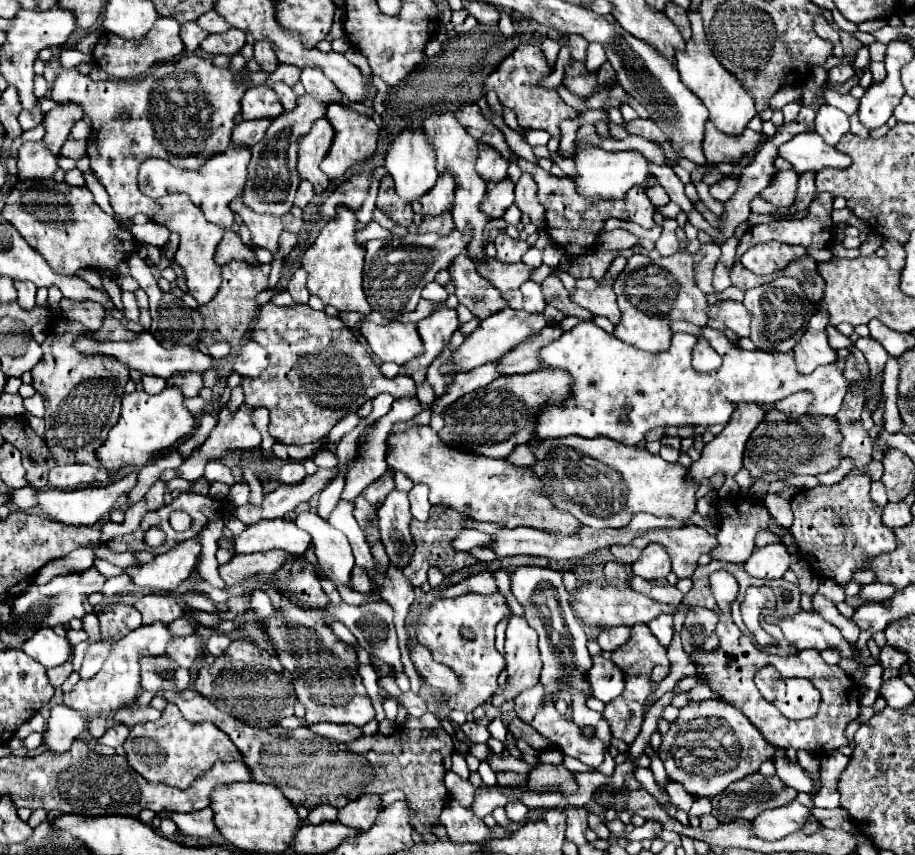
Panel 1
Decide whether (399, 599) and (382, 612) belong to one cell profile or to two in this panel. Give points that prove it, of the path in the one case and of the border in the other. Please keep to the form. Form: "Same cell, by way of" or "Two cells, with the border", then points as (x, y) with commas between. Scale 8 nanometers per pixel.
Two cells, with the border (380, 599), (385, 599), (395, 610), (394, 621), (399, 640), (401, 662), (404, 674), (410, 679), (410, 687)

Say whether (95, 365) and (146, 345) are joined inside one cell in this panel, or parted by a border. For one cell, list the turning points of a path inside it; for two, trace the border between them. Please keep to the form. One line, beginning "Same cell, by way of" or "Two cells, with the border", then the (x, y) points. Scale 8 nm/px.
Two cells, with the border (130, 369), (130, 366), (124, 365), (124, 362), (116, 361), (116, 358), (108, 357), (104, 354), (83, 354), (75, 347)

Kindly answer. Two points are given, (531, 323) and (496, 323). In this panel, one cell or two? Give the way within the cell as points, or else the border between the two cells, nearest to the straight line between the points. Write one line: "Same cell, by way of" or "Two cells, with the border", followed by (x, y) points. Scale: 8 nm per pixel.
Same cell, by way of (515, 330)

